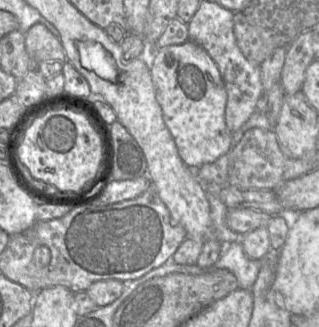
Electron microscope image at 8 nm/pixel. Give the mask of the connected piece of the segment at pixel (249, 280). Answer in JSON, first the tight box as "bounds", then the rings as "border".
{"bounds":[211,242,261,290],"border":[[[240,242],[221,243],[221,255],[211,269],[230,271],[237,279],[238,287],[251,290],[261,268],[261,260],[246,256]]]}

